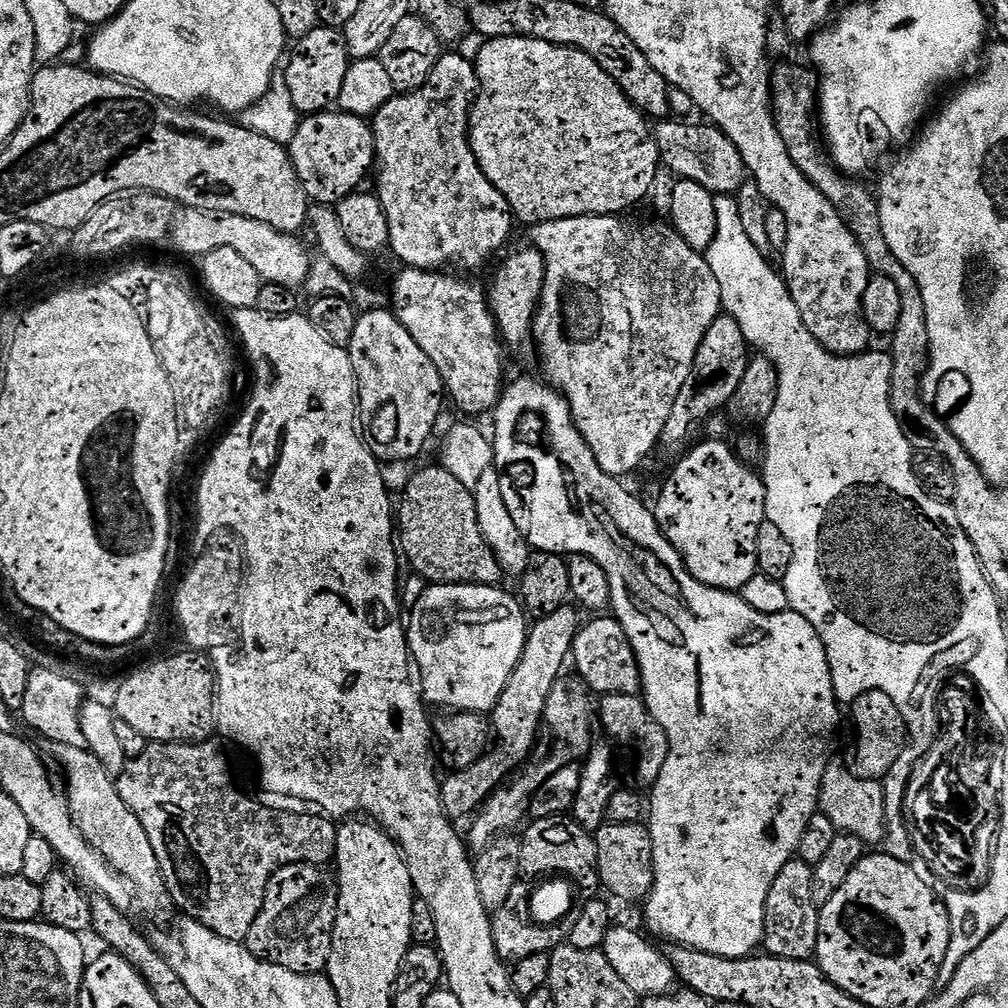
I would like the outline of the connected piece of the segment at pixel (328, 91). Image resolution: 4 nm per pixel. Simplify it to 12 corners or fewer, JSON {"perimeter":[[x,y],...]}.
{"perimeter":[[339,28],[295,41],[282,68],[301,114],[339,101],[350,63]]}

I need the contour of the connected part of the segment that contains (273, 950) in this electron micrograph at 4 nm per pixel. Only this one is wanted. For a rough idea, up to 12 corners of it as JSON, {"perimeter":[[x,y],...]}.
{"perimeter":[[319,864],[280,868],[246,947],[321,975],[339,889]]}

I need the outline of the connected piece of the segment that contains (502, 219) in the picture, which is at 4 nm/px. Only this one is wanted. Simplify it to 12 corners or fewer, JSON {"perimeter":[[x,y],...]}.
{"perimeter":[[445,51],[371,117],[401,265],[480,268],[510,206],[468,141],[475,63]]}

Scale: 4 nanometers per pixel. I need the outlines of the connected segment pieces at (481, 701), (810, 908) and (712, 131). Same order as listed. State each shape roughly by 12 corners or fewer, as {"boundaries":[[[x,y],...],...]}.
{"boundaries":[[[432,584],[406,620],[429,705],[491,713],[530,627],[491,584]],[[793,858],[766,894],[762,948],[812,960],[821,905],[813,865]],[[655,125],[663,167],[716,196],[736,194],[746,169],[715,126]]]}

